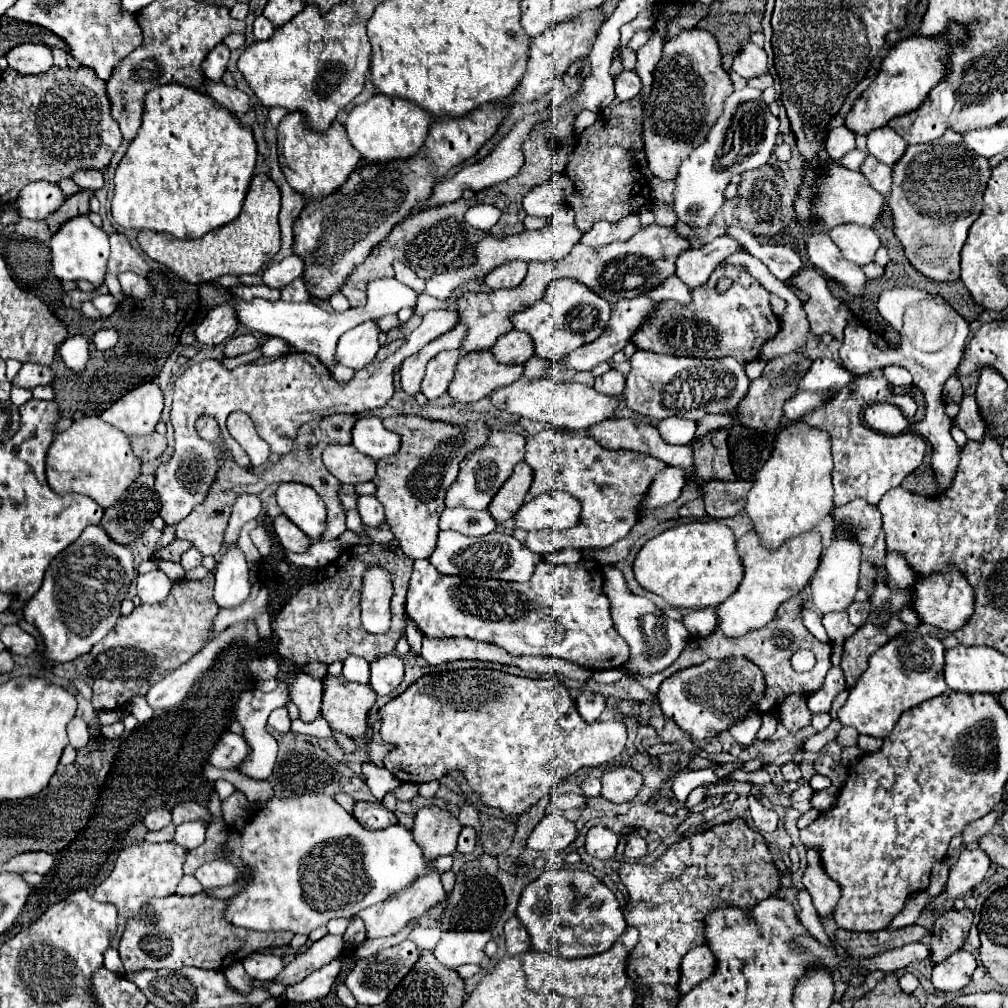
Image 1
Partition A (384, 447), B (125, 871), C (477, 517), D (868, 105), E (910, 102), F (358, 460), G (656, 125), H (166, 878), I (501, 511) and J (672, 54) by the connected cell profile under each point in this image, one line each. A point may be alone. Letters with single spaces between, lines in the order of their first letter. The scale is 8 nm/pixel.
A
B H
C
D E
F
G J
I

